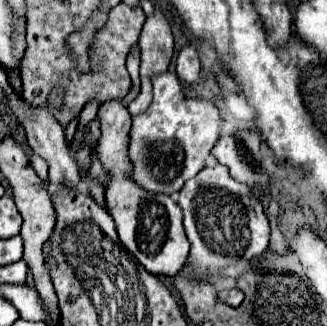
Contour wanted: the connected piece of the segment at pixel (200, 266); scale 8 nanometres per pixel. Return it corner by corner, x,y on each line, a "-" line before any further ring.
225,165
201,169
179,193
183,225
191,243
189,265
197,279
207,271
219,271
227,265
235,265
237,259
253,259
267,249
271,227
267,215
257,213
255,209
259,205
259,197
243,183
231,179

